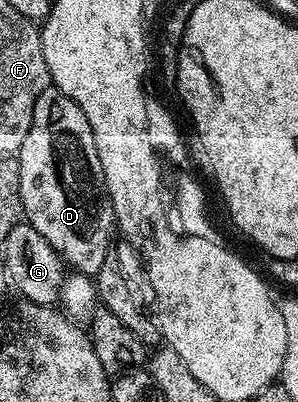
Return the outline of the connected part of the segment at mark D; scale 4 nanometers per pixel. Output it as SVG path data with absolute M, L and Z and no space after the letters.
M49 86L41 93L41 97L37 97L37 105L33 105L33 121L29 125L29 133L25 133L25 141L17 152L17 158L21 165L21 201L23 202L23 214L26 222L31 223L33 229L37 229L37 233L41 233L41 237L45 237L45 241L49 241L49 245L53 245L53 249L63 258L64 264L68 268L74 269L81 275L92 277L98 275L101 265L105 265L105 257L112 254L113 251L111 234L114 236L117 231L115 214L101 169L101 157L97 153L97 145L93 141L93 129L89 125L85 113L81 113L79 106L68 95L61 93L58 87Z

